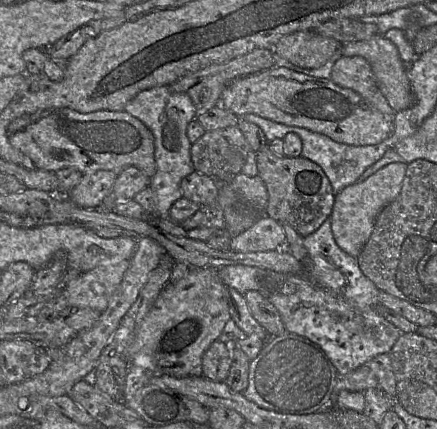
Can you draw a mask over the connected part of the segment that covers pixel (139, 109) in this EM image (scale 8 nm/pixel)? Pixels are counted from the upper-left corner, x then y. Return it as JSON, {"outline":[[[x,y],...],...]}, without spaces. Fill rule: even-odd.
{"outline":[[[157,86],[139,92],[125,105],[123,111],[144,123],[154,136],[156,173],[150,178],[150,187],[156,197],[154,217],[167,218],[174,202],[183,196],[181,181],[195,171],[187,126],[196,119],[196,107],[186,92],[175,92],[170,86]]]}

